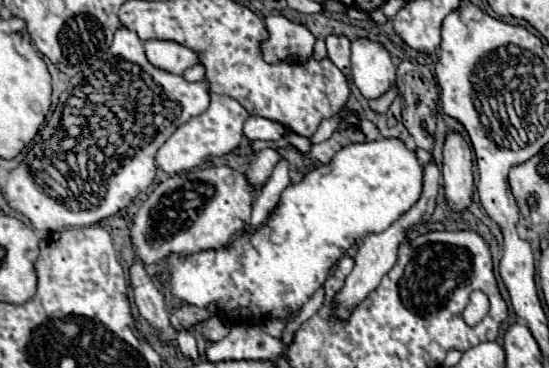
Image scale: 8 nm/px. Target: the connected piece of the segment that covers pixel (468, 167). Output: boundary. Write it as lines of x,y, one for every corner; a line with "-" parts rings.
455,130
445,134
441,172
449,206
453,210
467,208
473,194
473,156
465,138

